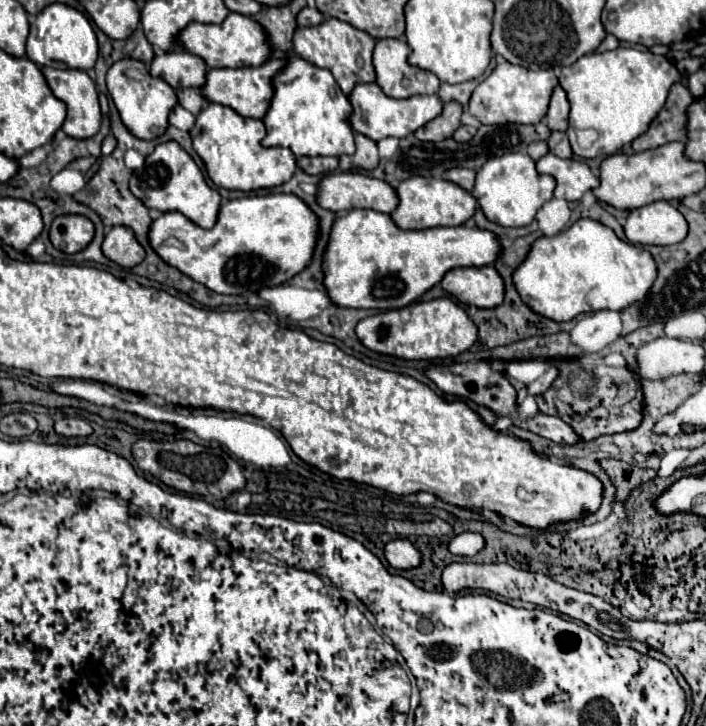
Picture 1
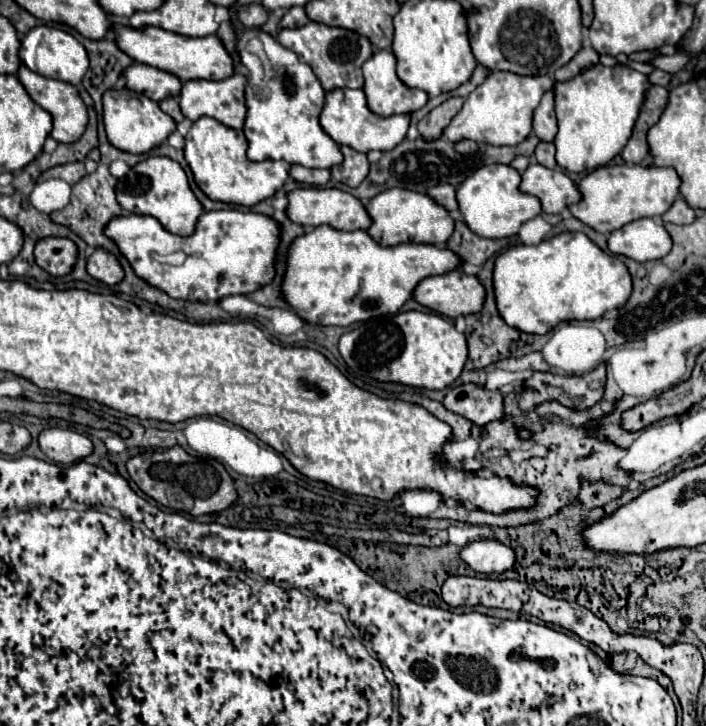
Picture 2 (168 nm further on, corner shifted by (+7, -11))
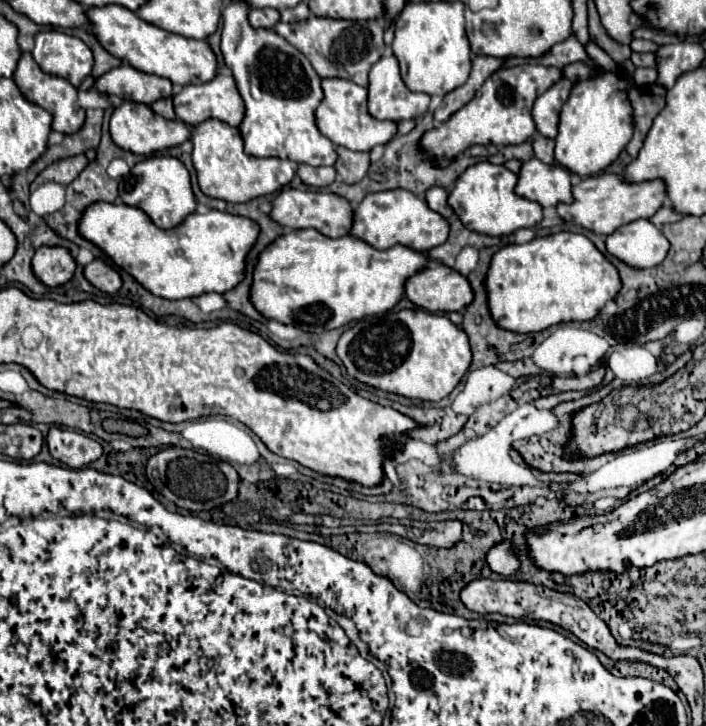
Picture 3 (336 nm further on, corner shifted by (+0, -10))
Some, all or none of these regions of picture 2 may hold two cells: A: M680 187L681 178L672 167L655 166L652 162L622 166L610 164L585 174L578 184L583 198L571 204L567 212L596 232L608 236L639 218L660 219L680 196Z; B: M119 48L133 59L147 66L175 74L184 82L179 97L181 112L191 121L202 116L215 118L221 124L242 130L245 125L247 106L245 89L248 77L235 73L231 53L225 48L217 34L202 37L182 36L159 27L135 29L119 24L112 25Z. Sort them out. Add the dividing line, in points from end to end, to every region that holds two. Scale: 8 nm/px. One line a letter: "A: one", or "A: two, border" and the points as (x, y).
A: one
B: two, border (234, 73), (218, 80), (189, 79), (184, 82)

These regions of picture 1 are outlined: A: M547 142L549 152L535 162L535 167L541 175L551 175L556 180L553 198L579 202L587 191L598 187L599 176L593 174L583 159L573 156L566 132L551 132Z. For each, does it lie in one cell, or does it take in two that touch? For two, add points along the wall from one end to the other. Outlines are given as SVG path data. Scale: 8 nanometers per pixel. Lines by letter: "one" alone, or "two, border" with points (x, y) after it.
A: two, border (549, 152), (562, 158), (573, 157)

